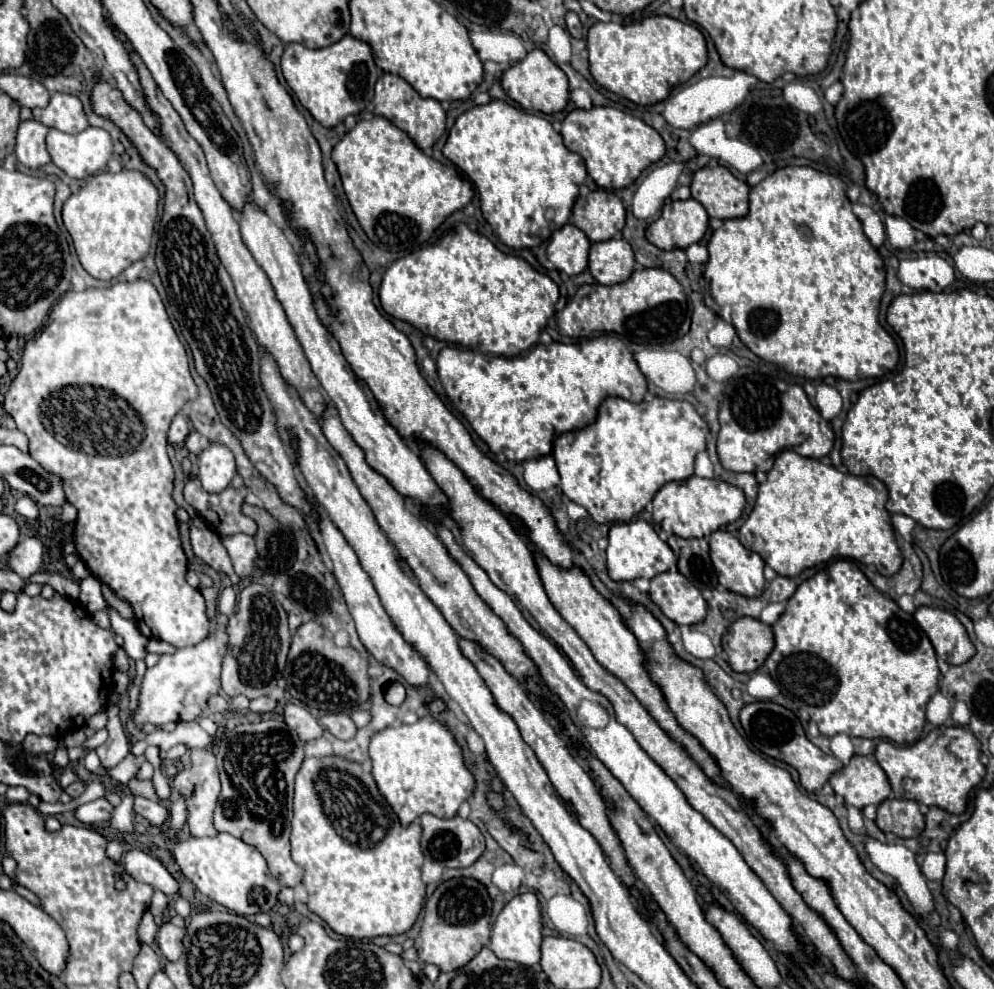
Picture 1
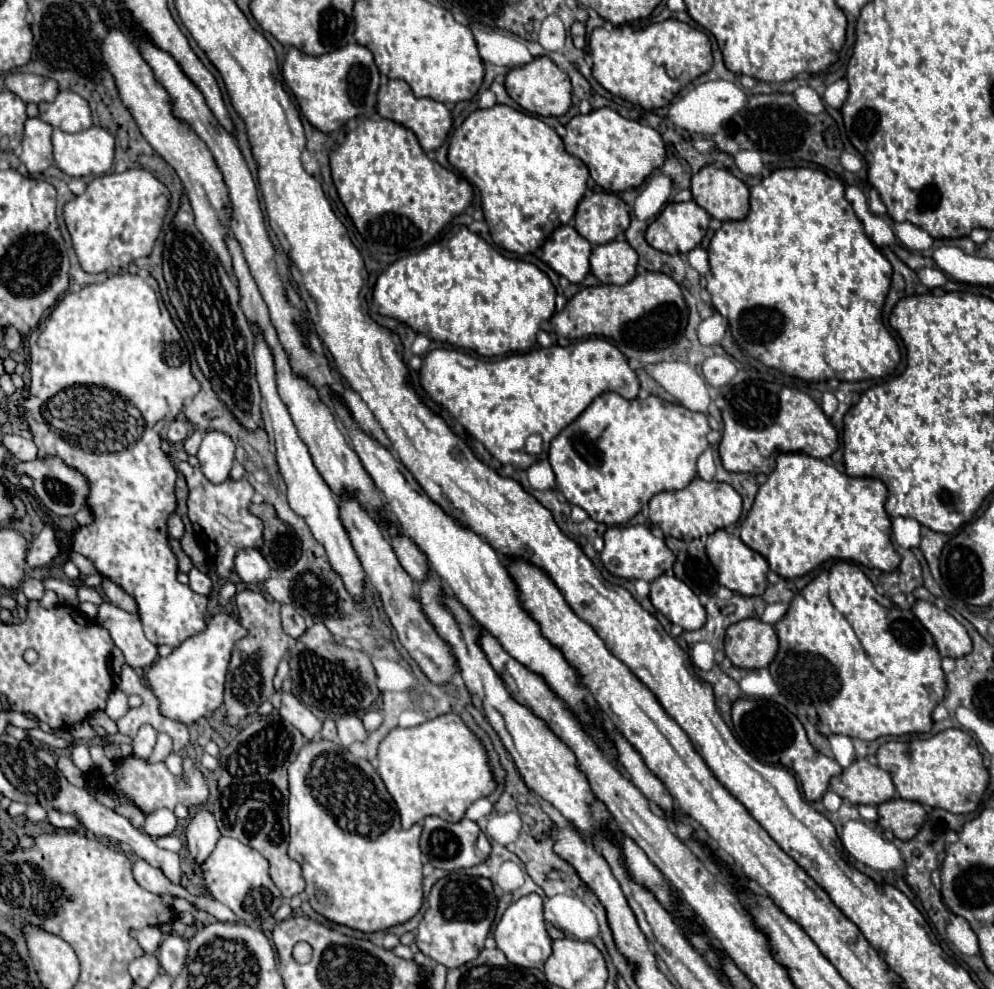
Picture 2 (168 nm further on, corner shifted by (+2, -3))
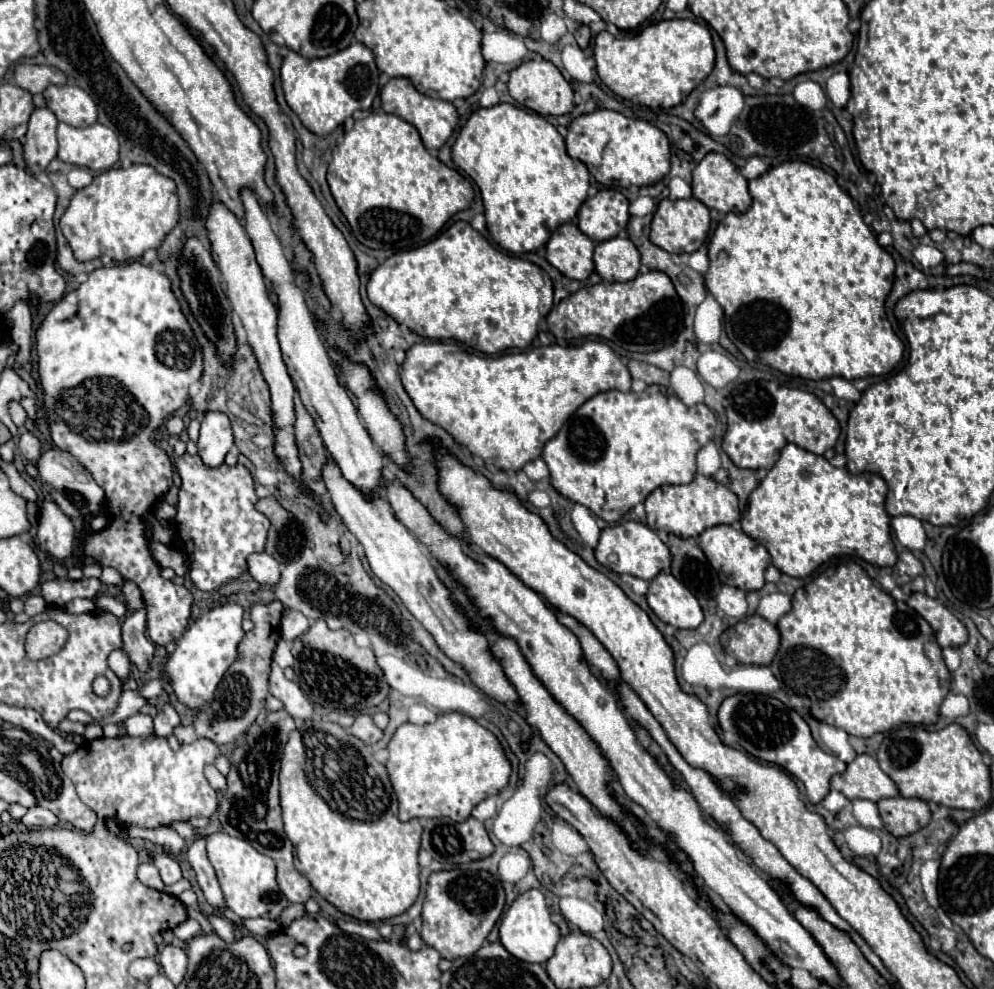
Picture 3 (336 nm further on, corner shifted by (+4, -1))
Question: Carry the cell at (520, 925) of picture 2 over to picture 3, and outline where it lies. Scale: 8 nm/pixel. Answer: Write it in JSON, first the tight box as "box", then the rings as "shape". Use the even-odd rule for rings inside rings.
{"box":[499,890,559,962],"shape":[[[539,890],[523,892],[505,912],[499,924],[499,938],[501,944],[509,954],[523,962],[547,962],[553,956],[555,944],[559,940],[559,928],[551,922],[551,912],[545,902],[545,896]]]}

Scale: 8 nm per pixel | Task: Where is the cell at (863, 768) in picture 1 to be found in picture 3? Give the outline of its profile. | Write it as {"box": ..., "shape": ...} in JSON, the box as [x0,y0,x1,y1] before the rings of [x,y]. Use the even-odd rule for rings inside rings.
{"box":[830,754,899,802],"shape":[[[859,754],[853,762],[847,764],[845,772],[832,777],[830,784],[832,789],[842,792],[849,800],[865,798],[877,802],[881,798],[899,794],[895,782],[869,754]]]}

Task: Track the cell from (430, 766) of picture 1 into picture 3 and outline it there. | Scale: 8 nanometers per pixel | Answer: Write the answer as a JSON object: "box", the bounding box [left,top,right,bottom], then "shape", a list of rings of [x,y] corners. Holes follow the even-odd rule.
{"box":[385,712,511,822],"shape":[[[449,712],[449,714],[439,714],[437,722],[433,724],[403,724],[395,730],[389,746],[389,760],[385,764],[393,790],[399,800],[399,820],[407,822],[411,818],[441,818],[447,816],[453,822],[463,822],[469,818],[471,810],[485,800],[487,796],[499,794],[511,776],[511,764],[503,754],[503,748],[499,740],[479,726],[473,718],[459,714],[459,712]]]}

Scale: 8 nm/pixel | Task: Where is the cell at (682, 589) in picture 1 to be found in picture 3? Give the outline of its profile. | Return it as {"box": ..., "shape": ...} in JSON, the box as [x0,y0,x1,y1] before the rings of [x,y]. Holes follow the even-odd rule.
{"box":[649,572,703,628],"shape":[[[659,572],[649,582],[649,608],[673,628],[697,628],[703,622],[703,610],[697,598],[671,574]]]}

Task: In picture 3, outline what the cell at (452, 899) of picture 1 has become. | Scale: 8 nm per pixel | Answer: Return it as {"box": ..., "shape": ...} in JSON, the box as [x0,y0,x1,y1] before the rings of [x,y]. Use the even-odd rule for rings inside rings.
{"box":[421,870,505,960],"shape":[[[443,870],[429,876],[427,898],[423,904],[423,926],[421,938],[429,948],[439,950],[441,958],[455,960],[461,956],[475,954],[483,940],[489,936],[491,928],[499,920],[505,906],[505,892],[497,878],[489,872],[471,870]]]}

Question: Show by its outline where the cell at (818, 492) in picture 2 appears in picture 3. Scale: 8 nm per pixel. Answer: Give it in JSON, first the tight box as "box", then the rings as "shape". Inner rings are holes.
{"box":[741,444,897,578],"shape":[[[787,444],[781,450],[777,464],[751,492],[749,508],[741,518],[741,526],[749,538],[755,538],[767,548],[773,566],[793,578],[805,578],[819,564],[841,554],[863,558],[875,566],[893,566],[897,562],[897,554],[891,542],[891,518],[885,512],[885,494],[887,484],[879,474],[849,474],[845,468],[831,466],[823,456],[811,454],[795,444]]]}

